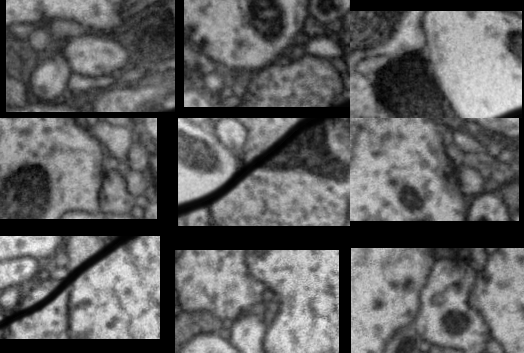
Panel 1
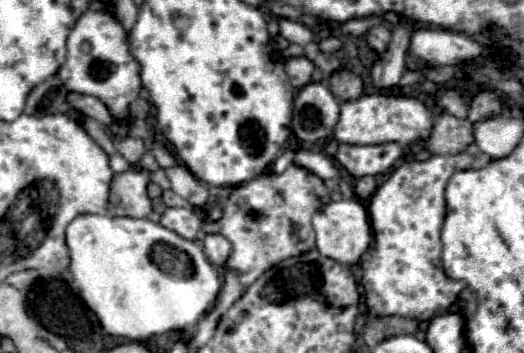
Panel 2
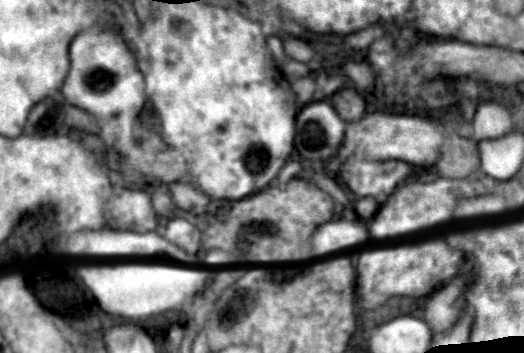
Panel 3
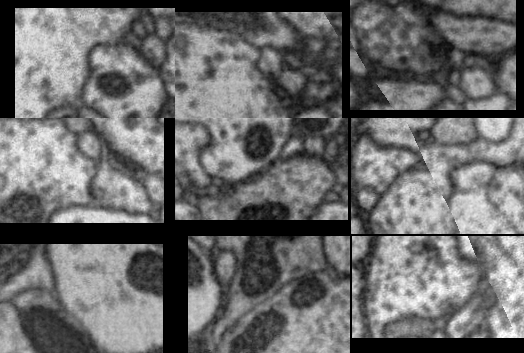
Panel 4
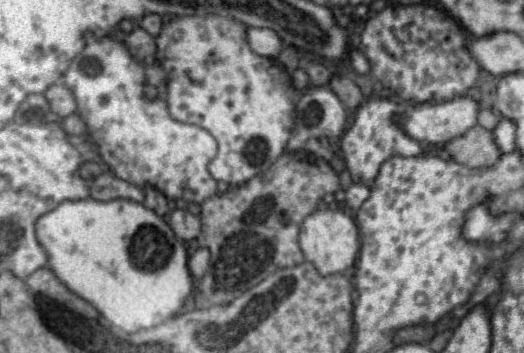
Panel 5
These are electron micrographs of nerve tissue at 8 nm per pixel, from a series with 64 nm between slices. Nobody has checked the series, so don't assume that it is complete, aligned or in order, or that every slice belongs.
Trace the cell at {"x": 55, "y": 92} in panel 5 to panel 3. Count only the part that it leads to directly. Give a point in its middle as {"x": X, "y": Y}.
{"x": 79, "y": 118}

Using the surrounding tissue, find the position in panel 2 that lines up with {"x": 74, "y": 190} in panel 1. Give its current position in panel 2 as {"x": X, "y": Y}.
{"x": 88, "y": 197}

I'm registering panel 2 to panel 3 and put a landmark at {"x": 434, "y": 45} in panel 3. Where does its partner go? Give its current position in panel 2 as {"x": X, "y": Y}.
{"x": 432, "y": 34}

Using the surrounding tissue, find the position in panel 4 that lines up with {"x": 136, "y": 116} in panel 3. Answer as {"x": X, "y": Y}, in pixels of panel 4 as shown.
{"x": 153, "y": 117}

